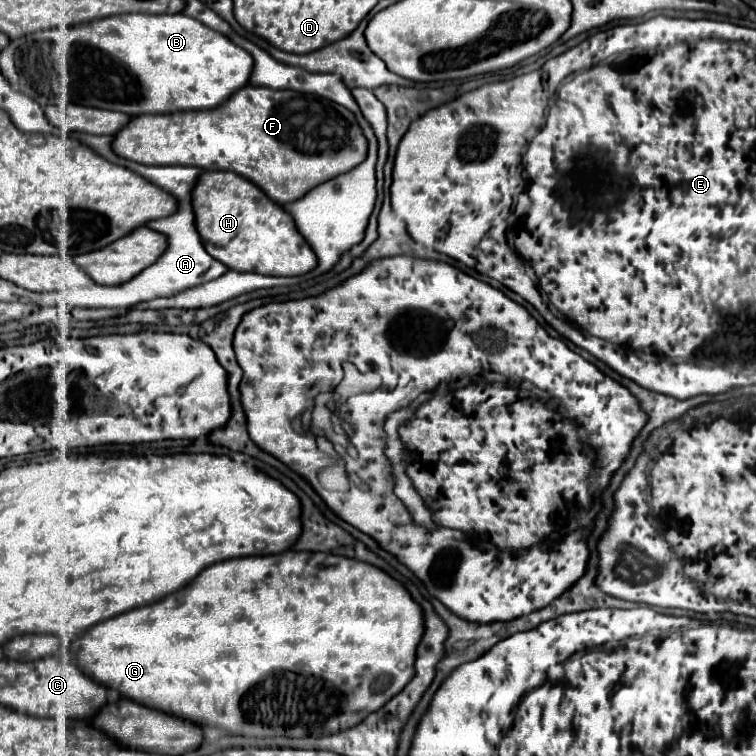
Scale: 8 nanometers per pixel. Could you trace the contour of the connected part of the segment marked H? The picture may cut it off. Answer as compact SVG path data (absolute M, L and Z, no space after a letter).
M203 173L193 189L193 209L207 253L233 271L295 277L317 267L317 255L295 227L293 217L255 183L237 173Z

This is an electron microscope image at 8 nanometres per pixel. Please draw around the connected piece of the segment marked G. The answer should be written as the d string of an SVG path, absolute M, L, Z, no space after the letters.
M291 549L279 555L237 557L209 565L187 587L163 597L161 601L137 607L133 611L127 611L125 615L107 619L105 623L97 623L97 627L89 629L79 641L71 645L71 651L79 657L79 665L89 677L93 675L93 679L105 683L109 689L115 689L121 695L135 699L137 703L145 703L169 715L177 715L201 725L217 725L249 737L325 737L355 727L357 723L361 723L361 719L389 703L389 699L393 699L413 679L417 643L421 641L423 633L423 607L411 597L403 583L387 575L383 569L341 555Z

